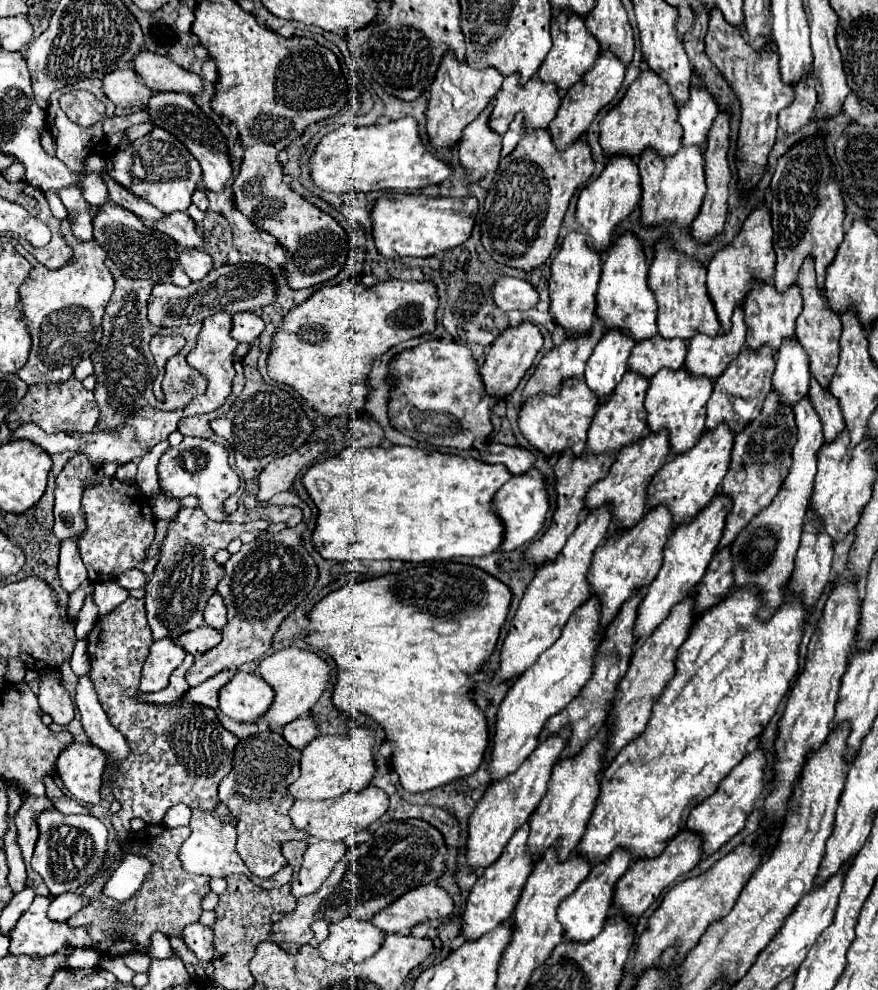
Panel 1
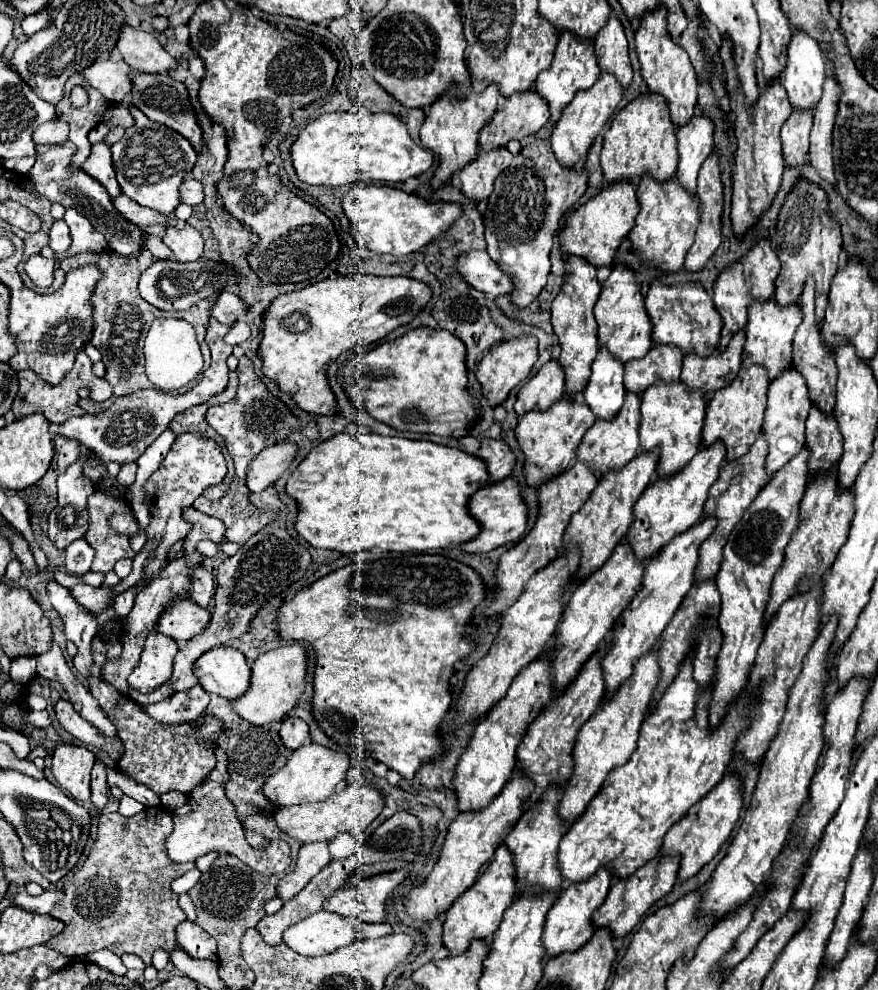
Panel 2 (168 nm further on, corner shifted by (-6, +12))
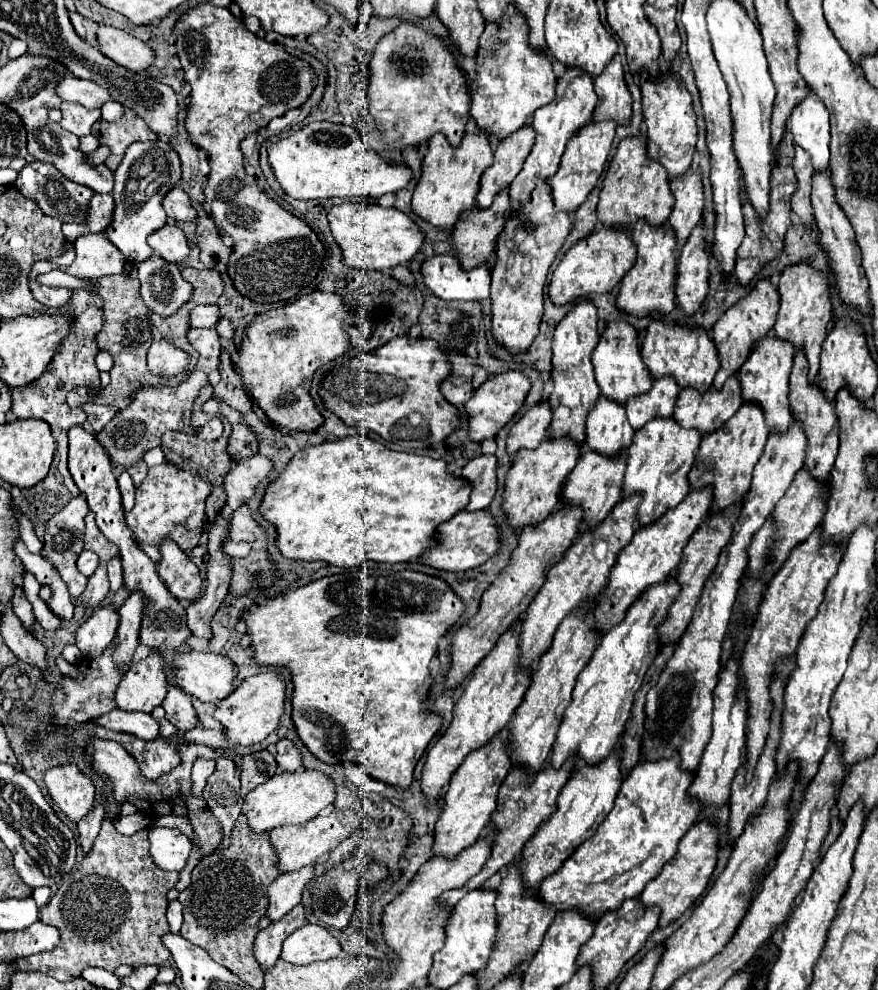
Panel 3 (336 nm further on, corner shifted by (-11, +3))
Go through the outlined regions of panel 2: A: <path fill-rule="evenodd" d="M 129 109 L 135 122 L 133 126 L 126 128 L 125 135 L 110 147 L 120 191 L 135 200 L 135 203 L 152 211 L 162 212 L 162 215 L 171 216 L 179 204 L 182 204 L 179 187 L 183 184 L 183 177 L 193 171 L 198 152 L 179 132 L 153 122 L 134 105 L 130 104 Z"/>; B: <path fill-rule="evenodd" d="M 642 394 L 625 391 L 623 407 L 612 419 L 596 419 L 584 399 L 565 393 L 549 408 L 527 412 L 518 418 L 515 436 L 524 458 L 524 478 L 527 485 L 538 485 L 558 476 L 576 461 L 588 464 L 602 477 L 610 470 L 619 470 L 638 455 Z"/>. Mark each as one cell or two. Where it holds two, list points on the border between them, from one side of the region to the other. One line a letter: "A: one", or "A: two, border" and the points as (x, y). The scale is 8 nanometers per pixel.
A: one
B: two, border (596, 419), (578, 444), (575, 457), (577, 459)

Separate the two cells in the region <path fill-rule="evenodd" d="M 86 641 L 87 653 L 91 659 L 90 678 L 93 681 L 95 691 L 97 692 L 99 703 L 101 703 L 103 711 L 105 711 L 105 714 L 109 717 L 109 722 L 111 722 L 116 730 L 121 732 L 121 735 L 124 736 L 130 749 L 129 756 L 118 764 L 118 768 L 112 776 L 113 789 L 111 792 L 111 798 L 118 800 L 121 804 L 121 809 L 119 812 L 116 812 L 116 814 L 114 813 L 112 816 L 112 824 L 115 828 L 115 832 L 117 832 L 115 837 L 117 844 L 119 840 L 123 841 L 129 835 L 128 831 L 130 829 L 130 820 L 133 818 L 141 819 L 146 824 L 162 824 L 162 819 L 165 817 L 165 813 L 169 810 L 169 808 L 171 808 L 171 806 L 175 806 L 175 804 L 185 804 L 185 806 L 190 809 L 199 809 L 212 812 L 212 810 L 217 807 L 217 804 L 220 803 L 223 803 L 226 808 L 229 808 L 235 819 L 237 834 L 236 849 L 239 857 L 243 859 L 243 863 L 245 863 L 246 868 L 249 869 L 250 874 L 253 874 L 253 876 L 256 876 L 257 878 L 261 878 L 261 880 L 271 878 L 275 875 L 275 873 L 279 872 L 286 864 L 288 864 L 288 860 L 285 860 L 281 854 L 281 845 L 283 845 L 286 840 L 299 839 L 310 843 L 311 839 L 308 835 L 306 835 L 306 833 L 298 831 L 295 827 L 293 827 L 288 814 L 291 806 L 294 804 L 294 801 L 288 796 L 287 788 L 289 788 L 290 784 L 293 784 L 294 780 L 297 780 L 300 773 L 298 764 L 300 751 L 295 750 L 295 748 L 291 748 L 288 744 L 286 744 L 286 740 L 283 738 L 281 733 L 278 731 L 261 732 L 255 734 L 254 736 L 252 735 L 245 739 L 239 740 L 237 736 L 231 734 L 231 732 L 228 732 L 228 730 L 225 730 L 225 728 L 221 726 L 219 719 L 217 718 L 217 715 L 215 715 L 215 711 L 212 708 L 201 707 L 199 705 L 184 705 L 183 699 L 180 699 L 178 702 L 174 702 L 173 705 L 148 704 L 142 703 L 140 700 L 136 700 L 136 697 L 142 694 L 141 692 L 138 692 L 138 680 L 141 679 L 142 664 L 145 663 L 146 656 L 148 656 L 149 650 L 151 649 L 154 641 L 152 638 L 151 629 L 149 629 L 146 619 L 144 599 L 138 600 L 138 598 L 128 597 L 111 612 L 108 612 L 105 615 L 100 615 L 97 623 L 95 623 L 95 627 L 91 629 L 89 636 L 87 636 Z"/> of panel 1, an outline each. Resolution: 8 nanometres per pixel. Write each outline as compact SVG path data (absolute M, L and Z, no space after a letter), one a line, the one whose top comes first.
M128 597L111 612L100 615L86 641L87 653L91 659L90 678L99 703L109 717L109 722L121 732L130 749L129 756L118 764L112 776L111 798L121 804L119 812L112 816L112 824L117 832L116 843L127 838L130 820L133 818L141 819L146 824L162 824L165 813L175 804L212 812L217 804L220 804L218 787L232 769L234 749L239 738L221 726L212 708L184 705L183 699L173 705L148 704L136 700L136 697L142 694L138 692L142 664L145 663L154 641L146 619L144 599Z
M278 731L261 732L254 736L249 736L239 740L235 746L232 769L221 780L218 787L220 803L229 808L235 819L237 853L243 859L243 863L249 869L250 874L261 878L261 880L271 878L288 864L288 860L285 860L281 854L281 845L286 840L299 839L305 840L307 843L311 841L306 833L298 831L293 827L288 814L294 801L288 796L287 788L289 788L290 784L293 784L294 780L297 780L300 773L299 757L300 751L286 744L285 738Z

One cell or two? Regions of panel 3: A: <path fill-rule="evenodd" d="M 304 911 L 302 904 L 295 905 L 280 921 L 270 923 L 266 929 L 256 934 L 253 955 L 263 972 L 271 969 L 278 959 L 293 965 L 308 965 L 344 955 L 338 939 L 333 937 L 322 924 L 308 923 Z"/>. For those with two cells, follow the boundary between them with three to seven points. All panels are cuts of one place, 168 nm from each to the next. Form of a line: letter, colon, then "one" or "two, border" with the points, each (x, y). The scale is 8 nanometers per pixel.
A: two, border (307, 922), (295, 928), (283, 939), (279, 958)

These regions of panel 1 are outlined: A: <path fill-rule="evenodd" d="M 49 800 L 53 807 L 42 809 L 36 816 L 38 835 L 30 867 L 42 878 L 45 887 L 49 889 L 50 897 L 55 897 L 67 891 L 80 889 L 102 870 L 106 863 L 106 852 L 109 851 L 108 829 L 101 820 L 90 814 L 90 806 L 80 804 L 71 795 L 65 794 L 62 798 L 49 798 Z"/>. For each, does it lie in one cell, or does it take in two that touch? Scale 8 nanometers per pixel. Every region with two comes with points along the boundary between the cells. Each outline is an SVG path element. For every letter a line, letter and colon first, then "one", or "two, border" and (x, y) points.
A: two, border (53, 807), (70, 814), (90, 814)

